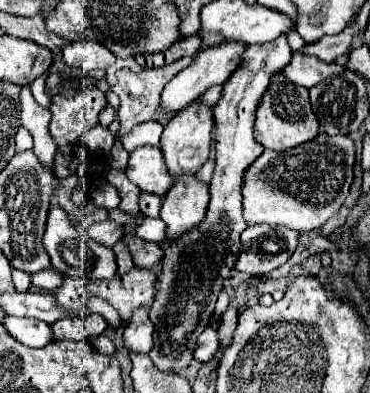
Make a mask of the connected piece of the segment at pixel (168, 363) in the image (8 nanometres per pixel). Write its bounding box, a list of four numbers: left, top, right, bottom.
[150,36,290,372]

